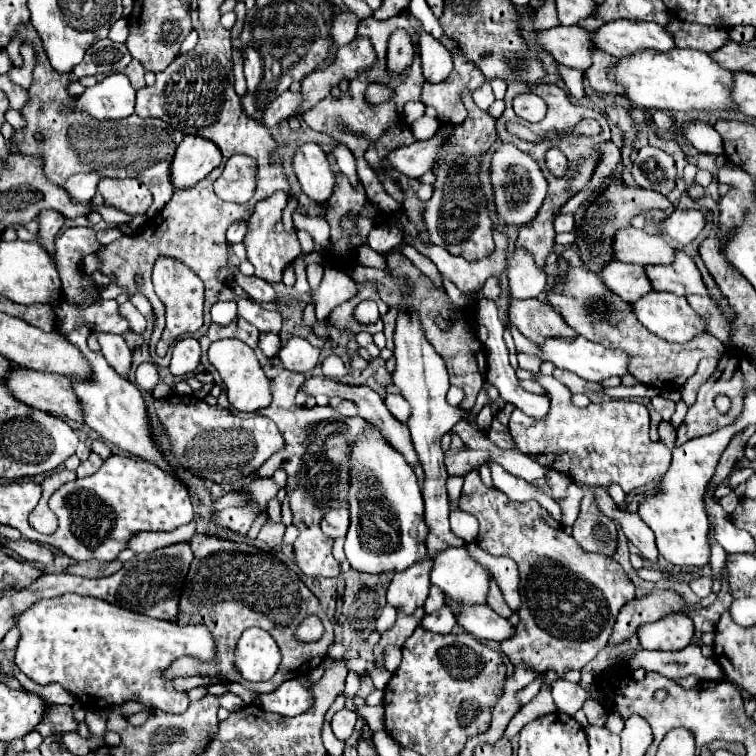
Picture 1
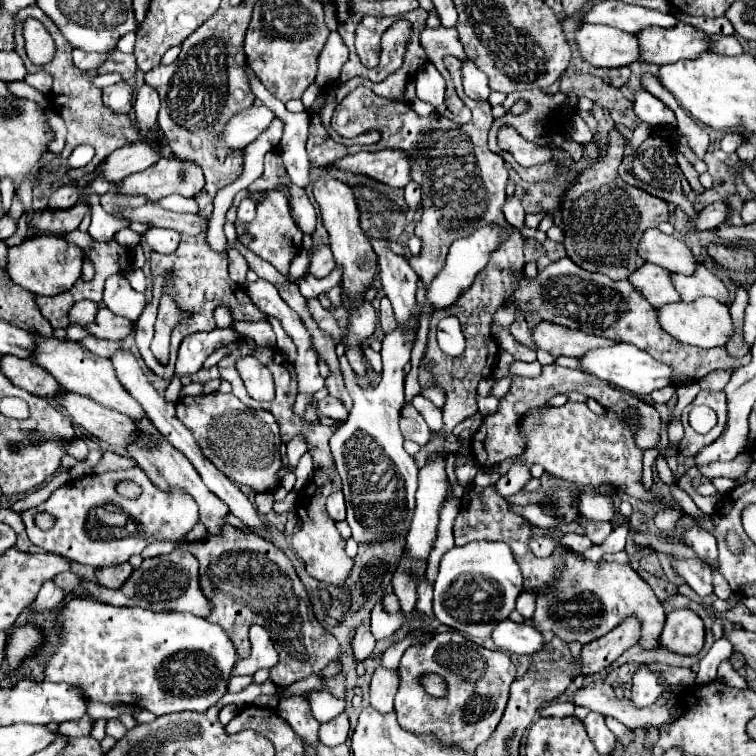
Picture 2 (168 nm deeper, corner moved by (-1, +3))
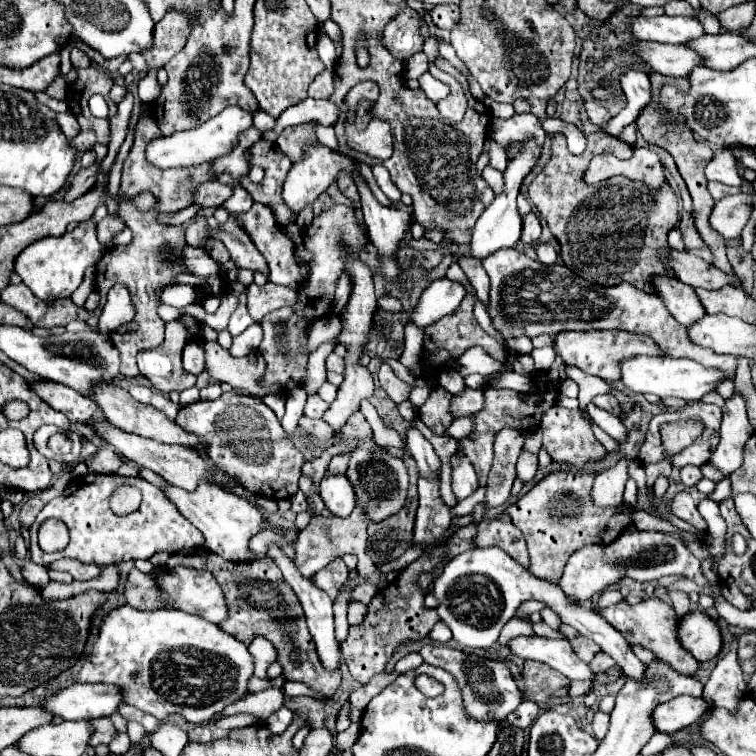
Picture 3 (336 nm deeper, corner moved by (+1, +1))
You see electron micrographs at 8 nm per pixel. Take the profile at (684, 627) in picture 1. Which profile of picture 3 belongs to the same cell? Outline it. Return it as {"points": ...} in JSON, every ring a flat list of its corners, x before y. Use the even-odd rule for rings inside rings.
{"points":[[702,611,688,613,678,623,678,637,698,661,714,659,722,649,722,633,718,623]]}

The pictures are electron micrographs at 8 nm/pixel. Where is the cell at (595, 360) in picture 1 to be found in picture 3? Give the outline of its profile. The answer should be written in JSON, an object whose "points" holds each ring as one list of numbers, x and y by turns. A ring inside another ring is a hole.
{"points":[[632,357,622,361,622,385,632,393,654,393,660,399,664,397,680,397,684,401,700,401,706,393,716,391,718,381,726,377,720,369,704,367,692,359,676,359,676,357]]}

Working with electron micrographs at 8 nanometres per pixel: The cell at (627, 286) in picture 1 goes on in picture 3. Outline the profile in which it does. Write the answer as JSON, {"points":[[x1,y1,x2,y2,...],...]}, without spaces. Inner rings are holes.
{"points":[[656,277,654,289,666,301,666,309,670,311,670,315,684,327,694,325,706,315,704,305,698,301,696,291,684,285,682,281,670,277]]}

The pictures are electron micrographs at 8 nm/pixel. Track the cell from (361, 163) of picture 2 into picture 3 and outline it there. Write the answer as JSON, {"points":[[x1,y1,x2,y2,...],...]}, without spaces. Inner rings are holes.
{"points":[[316,143,316,145,306,145,304,147,304,157,296,163,292,163,292,169,290,173,286,175,286,181,284,181,284,187,282,187,282,199,286,203,286,207,292,211,292,219,298,217,298,213,314,203,318,199,318,195,322,191,328,189,328,185,332,185,336,181,336,175,340,171,350,171,350,173,356,173,358,169,352,165,352,159,346,157,346,155,340,155,336,151,330,151,326,145,322,143]]}

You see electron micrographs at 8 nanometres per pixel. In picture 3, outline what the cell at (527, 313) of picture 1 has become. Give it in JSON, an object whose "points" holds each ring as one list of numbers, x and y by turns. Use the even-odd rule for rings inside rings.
{"points":[[566,331,556,335,556,353,566,361,566,365,578,367,590,375,598,375,604,381,618,381,622,377,620,363,628,357,638,355,662,355,660,347,648,337,628,331]]}

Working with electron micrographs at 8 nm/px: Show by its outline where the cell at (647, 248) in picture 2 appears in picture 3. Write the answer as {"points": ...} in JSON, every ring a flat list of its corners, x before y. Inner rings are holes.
{"points":[[670,251,668,265,676,271,676,277,690,287,722,289,726,285,742,285,742,279,738,275,726,275,724,271,688,251]]}

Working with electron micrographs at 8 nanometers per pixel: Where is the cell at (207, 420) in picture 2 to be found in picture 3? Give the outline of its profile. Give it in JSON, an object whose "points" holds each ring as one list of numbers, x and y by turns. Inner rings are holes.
{"points":[[234,391,222,393,216,401,198,401,182,407,176,421,182,429,190,429,190,433,206,437,210,441,206,455,214,467,234,477,242,477,242,485,246,485,250,493,260,493,278,501,298,491,304,455,282,429,274,411,258,397,242,397]]}

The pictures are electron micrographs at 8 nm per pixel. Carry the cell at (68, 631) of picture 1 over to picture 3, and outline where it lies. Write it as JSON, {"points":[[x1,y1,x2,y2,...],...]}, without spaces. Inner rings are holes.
{"points":[[122,605,102,621,100,635,92,653,86,657,82,671,78,673,78,681,120,685,128,705,154,715,158,721,164,721,170,715,182,715,186,723,200,723,220,713,228,703,242,699,248,693,248,681,252,675,254,657,250,655,248,647,222,631,218,625,180,609,138,611,130,605]]}

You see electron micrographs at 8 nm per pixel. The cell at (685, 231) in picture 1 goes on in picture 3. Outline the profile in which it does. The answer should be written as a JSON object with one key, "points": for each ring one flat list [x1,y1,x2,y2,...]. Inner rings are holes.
{"points":[[742,191,738,195,724,197,714,205,714,211,710,215,710,223,726,239,740,237,740,231,744,229,744,225,750,219,752,207,754,207,752,195,746,191]]}

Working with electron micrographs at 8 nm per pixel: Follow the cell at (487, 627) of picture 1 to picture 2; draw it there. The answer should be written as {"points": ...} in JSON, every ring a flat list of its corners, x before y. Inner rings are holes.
{"points":[[512,619,498,621,494,625,490,639,494,641,494,645,498,649,516,653,516,655,520,655,520,653,532,655,532,653,544,649,542,635,534,627,530,627,528,623,516,623]]}

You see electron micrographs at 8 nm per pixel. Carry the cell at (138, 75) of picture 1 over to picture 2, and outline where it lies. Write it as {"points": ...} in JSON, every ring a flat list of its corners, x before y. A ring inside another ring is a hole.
{"points":[[118,49,110,52,108,59,98,68,98,74,104,75,107,73,120,73,124,81,132,79,136,73,136,61,134,61,134,54,123,53]]}

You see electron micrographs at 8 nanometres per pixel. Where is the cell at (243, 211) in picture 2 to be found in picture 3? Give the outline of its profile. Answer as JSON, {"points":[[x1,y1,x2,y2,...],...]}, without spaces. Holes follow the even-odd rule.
{"points":[[240,185,234,189,234,195,226,201,226,209,230,213,246,213,250,207,252,207,252,197,246,189,242,189]]}

